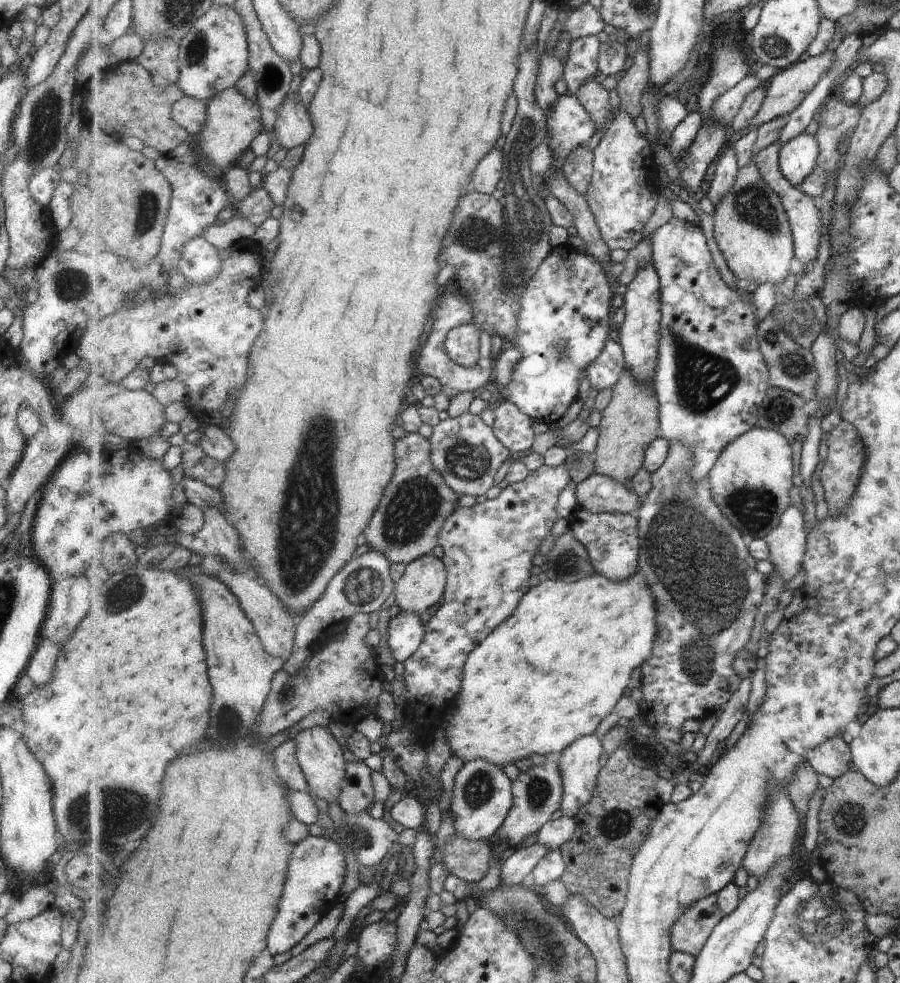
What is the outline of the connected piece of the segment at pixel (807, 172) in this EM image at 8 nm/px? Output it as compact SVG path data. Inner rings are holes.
M799 134L780 150L780 167L785 178L799 187L819 166L822 147L815 135Z

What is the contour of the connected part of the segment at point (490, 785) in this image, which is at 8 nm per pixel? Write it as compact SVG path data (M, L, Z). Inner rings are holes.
M477 760L465 763L456 774L449 812L453 816L457 836L473 842L491 841L505 824L513 806L512 782L501 766L495 766L489 760Z

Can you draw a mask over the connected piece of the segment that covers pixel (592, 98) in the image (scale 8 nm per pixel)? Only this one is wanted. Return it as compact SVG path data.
M589 80L580 88L576 97L582 102L582 105L587 109L587 112L595 120L597 130L603 128L604 122L611 114L611 102L609 102L609 92L601 83Z

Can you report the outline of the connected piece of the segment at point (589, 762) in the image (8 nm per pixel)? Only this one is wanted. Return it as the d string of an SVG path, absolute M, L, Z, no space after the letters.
M595 734L581 736L559 757L563 774L564 799L561 812L575 819L584 805L593 799L601 773L604 745Z

